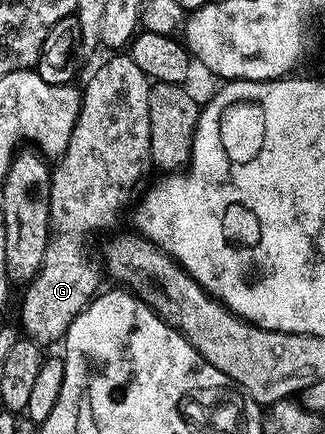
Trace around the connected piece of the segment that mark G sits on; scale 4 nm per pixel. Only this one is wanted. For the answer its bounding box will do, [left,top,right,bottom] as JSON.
[20,54,152,346]

